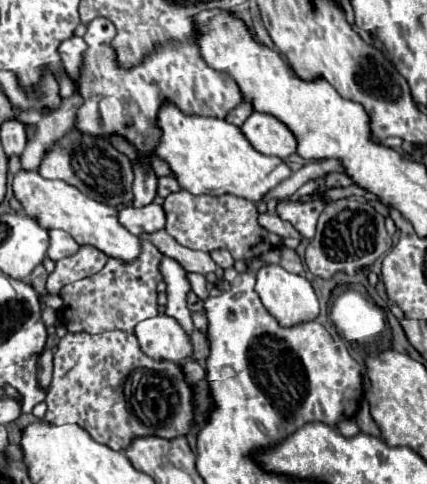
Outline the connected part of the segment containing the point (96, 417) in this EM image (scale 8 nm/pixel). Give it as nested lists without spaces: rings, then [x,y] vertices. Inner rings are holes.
[[[106,331],[98,335],[90,333],[68,333],[60,339],[54,353],[54,379],[48,391],[48,411],[46,421],[64,425],[78,423],[92,435],[94,441],[122,451],[134,437],[156,435],[164,439],[174,439],[186,435],[192,425],[192,389],[184,383],[182,369],[170,361],[154,361],[144,355],[136,343],[136,337],[124,331]]]

